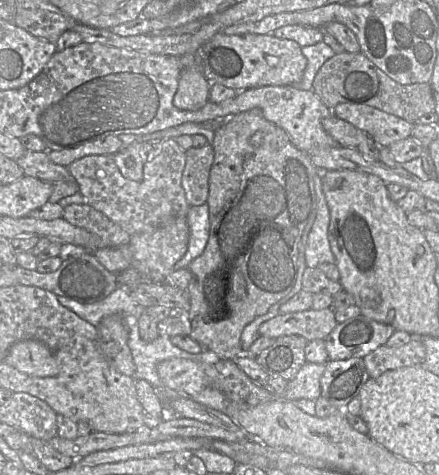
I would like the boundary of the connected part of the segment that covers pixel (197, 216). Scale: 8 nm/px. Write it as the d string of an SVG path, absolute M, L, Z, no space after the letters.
M205 203L191 206L187 214L190 230L188 246L183 257L177 261L172 271L187 268L189 264L202 254L209 236L209 211Z

